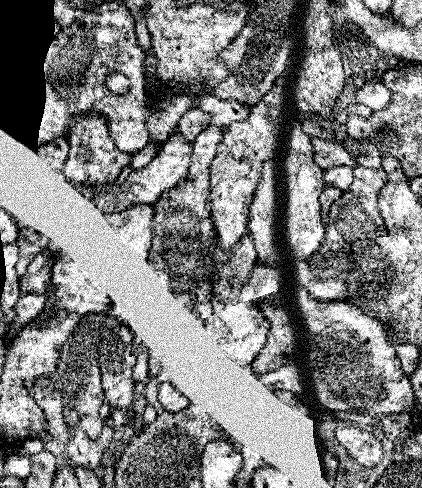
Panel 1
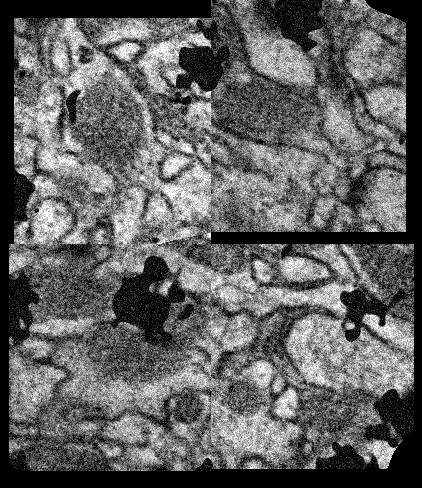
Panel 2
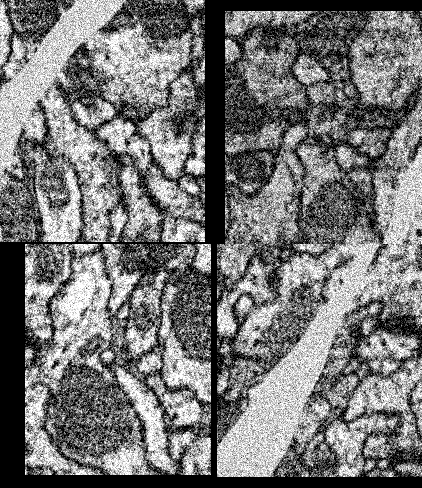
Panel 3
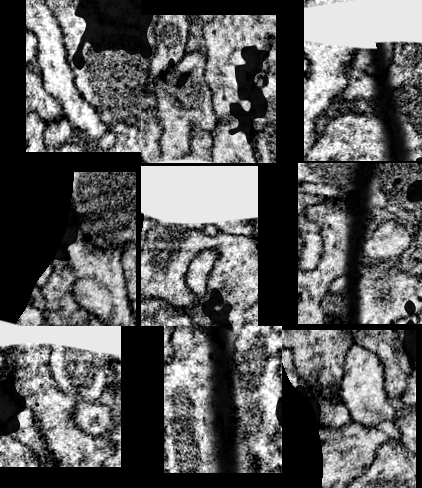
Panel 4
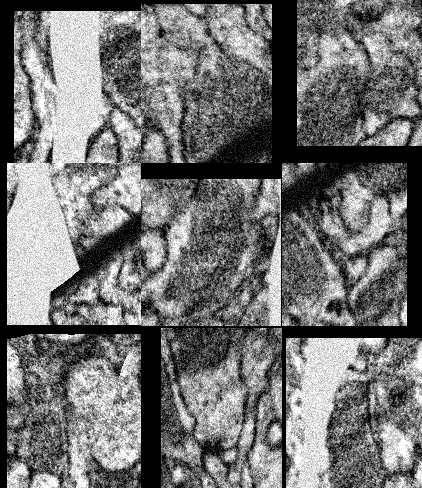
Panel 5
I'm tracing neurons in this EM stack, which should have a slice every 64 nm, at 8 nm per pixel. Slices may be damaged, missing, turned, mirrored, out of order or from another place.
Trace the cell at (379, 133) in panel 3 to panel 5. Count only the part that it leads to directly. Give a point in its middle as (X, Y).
(395, 23)

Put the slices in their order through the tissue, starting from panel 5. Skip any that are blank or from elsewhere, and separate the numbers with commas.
5, 2, 1, 3, 4

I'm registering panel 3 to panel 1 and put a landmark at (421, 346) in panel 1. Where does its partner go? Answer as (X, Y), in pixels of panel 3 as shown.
(230, 297)

